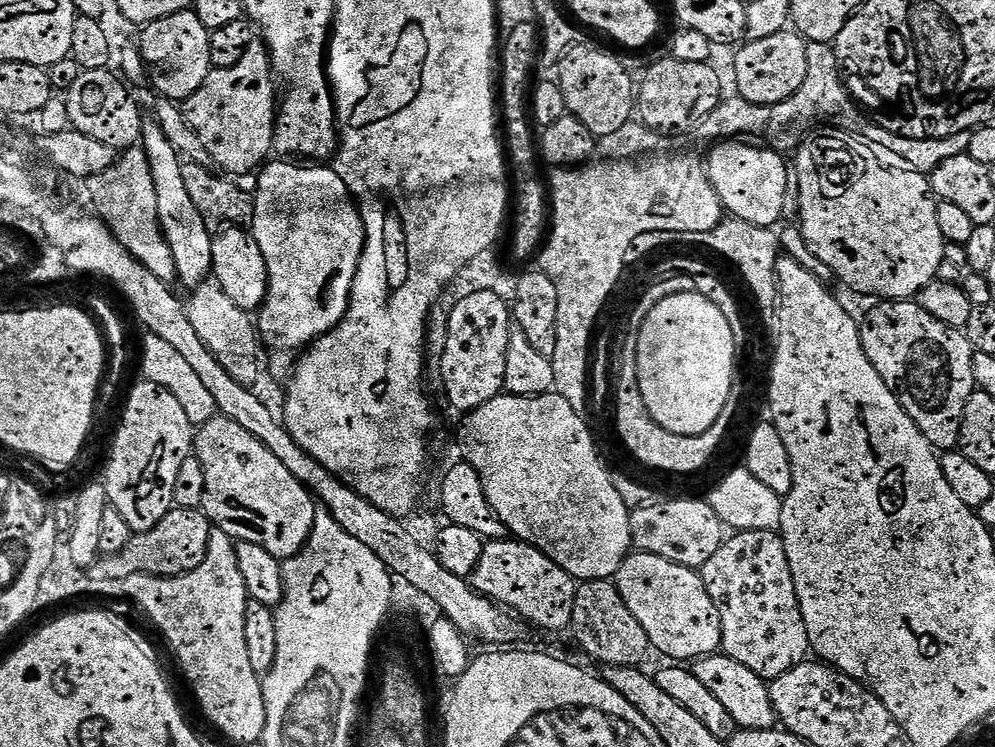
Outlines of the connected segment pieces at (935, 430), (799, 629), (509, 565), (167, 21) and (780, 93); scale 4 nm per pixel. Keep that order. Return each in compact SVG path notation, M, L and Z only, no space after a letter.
M915 299L890 300L877 304L880 305L870 309L868 317L860 324L860 341L866 350L866 358L870 358L882 382L886 382L886 386L890 386L890 390L900 399L900 405L906 410L906 414L910 414L918 430L922 430L926 442L930 442L941 453L953 451L960 443L962 414L966 414L966 402L970 402L973 392L978 388L971 342L961 329L946 326L938 322L938 318L930 318L930 314L926 314L926 310L922 310Z
M737 531L729 535L724 544L718 546L710 562L706 562L702 575L706 594L710 594L722 622L720 647L723 655L734 658L734 662L742 662L742 666L754 670L754 674L769 682L777 680L782 674L809 659L810 645L806 622L802 618L798 594L794 590L794 578L790 574L790 562L786 558L784 537L779 531Z
M509 538L507 540L487 541L482 550L482 558L478 558L478 566L473 570L470 583L477 592L498 605L503 605L521 621L527 622L533 629L541 628L544 632L560 632L571 629L574 614L574 598L576 597L576 577L570 575L558 562L554 562L541 549L523 540Z
M194 10L170 14L170 18L158 18L158 22L150 22L139 29L140 41L138 47L140 56L144 59L144 71L147 79L168 99L168 102L183 102L196 93L198 86L206 82L213 67L210 62L210 36L206 26L198 19Z
M792 30L774 34L759 42L747 41L734 58L735 91L752 105L776 105L792 97L806 80L806 48L804 38Z

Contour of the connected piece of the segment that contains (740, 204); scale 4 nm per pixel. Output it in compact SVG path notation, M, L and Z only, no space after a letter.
M720 142L713 148L716 149L706 156L708 180L724 205L725 213L754 226L776 226L788 200L788 184L790 188L790 168L784 165L785 157L752 142Z

